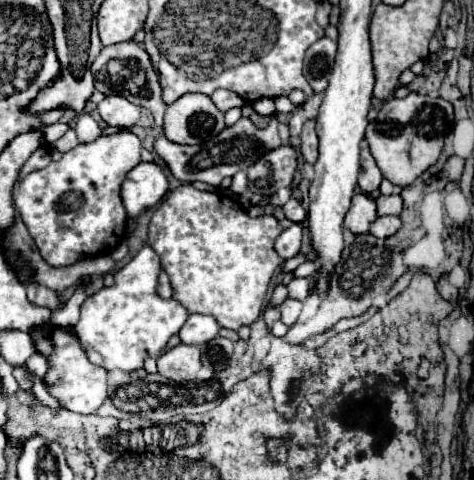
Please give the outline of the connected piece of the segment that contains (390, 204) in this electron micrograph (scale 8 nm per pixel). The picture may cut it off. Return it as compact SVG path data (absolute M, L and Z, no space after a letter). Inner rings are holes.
M380 196L376 200L376 204L378 204L378 216L386 216L386 214L400 216L400 212L402 212L402 198L400 196Z

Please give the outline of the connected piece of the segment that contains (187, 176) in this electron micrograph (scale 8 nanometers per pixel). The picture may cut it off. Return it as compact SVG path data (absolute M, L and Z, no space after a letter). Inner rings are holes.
M240 118L232 128L224 128L216 138L212 138L200 146L182 146L182 144L168 142L164 136L160 136L154 140L154 152L166 162L166 166L170 168L170 172L176 180L180 180L184 184L200 180L200 182L206 182L212 186L220 186L222 178L234 176L236 172L246 170L264 152L274 150L282 144L276 126L278 126L276 118L272 118L264 130L256 128L248 118Z

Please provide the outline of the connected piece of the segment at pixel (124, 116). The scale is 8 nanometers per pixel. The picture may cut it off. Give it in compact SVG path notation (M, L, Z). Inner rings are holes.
M106 96L98 104L98 112L108 126L116 126L120 130L132 128L140 118L140 106L128 102L120 96Z

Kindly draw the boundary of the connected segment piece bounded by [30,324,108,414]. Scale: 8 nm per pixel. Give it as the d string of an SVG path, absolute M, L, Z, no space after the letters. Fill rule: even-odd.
M40 326L32 330L32 340L36 344L36 350L48 360L48 374L44 374L42 382L50 396L54 396L66 410L78 412L78 414L92 414L100 408L100 404L106 400L106 378L108 372L102 366L96 366L88 360L86 352L82 350L78 338L60 326Z

